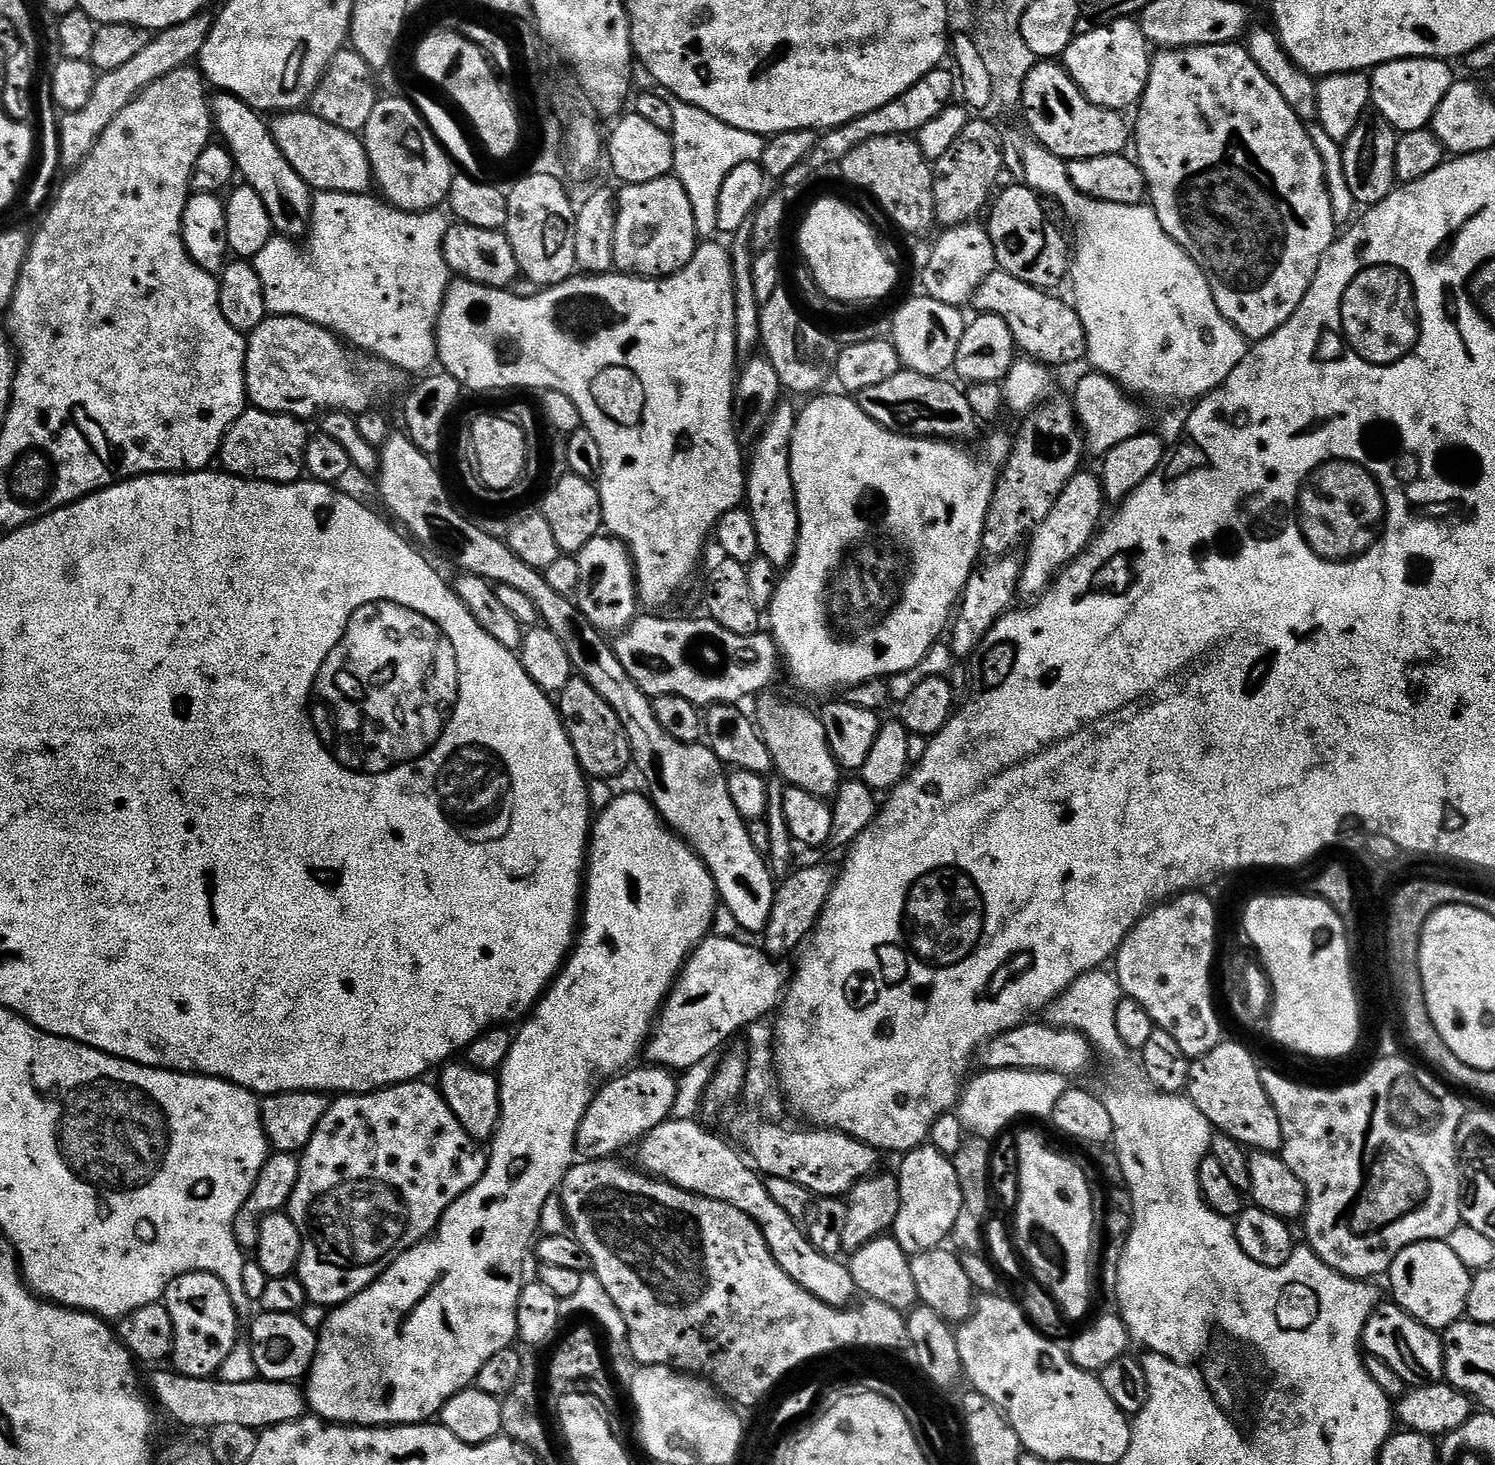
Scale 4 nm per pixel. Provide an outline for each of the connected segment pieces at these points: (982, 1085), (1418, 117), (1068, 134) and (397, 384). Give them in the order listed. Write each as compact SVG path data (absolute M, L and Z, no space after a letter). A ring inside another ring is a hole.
M1015 1068L1001 1072L984 1070L981 1073L981 1076L973 1075L967 1081L960 1097L958 1115L969 1133L985 1138L998 1135L1007 1124L1015 1122L1016 1116L1051 1117L1054 1106L1066 1087L1065 1077L1058 1072Z
M1415 56L1409 60L1391 60L1371 69L1371 107L1390 122L1397 133L1422 130L1431 125L1434 110L1442 106L1442 98L1450 94L1450 86L1456 83L1457 73L1452 73L1449 61L1431 56Z
M1037 62L1024 83L1022 113L1035 139L1064 161L1118 156L1130 144L1130 124L1119 111L1098 106L1076 84L1060 62Z
M271 315L255 328L247 341L248 401L264 412L282 413L303 420L311 420L316 414L328 411L344 411L359 416L371 411L377 400L394 395L402 386L402 374L392 364L366 354L358 359L358 354L331 329L297 316Z

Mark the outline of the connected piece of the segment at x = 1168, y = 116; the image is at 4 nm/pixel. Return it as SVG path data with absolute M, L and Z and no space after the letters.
M1243 43L1211 44L1210 46L1194 46L1193 48L1165 48L1152 56L1152 67L1148 70L1148 85L1140 97L1136 124L1134 120L1135 159L1148 183L1151 207L1155 208L1162 226L1170 238L1189 252L1196 263L1204 269L1212 281L1214 300L1218 302L1218 310L1237 330L1244 335L1245 340L1255 342L1264 340L1274 330L1286 322L1302 306L1302 298L1310 290L1314 278L1318 274L1318 266L1322 258L1336 241L1338 225L1334 218L1334 206L1328 193L1328 179L1324 173L1324 160L1320 151L1314 146L1312 133L1306 127L1305 121L1282 98L1278 86L1262 74L1258 62L1248 53Z

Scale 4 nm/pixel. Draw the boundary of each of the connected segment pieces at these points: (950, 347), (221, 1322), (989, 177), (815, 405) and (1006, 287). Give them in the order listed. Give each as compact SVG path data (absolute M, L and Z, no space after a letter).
M919 294L908 300L892 316L890 339L898 350L900 363L907 371L923 376L943 377L951 373L956 363L958 346L962 346L962 334L966 327L966 316L961 309L938 302L933 296Z
M191 1272L179 1276L164 1293L163 1303L174 1318L174 1346L170 1357L175 1371L184 1376L215 1377L222 1362L230 1358L240 1336L242 1317L236 1310L233 1289L209 1272Z
M988 118L969 119L958 142L954 142L954 146L950 146L950 150L946 150L946 154L935 161L936 219L941 225L955 226L975 221L979 217L976 215L984 207L989 207L994 196L992 187L1004 168L1004 140L992 124L995 123Z
M816 394L808 401L809 404L799 409L796 418L796 429L794 430L794 438L792 439L792 454L790 458L790 466L792 470L792 481L794 482L794 490L796 491L796 505L800 511L800 537L798 538L798 546L796 547L796 557L792 559L792 563L788 565L786 571L781 575L780 585L776 588L774 594L774 602L770 609L772 615L771 635L774 637L776 647L780 649L780 655L783 663L786 665L786 672L792 675L792 680L804 692L828 692L831 688L841 688L847 690L855 686L855 684L865 684L871 680L879 680L881 678L891 678L901 676L903 672L911 672L919 669L924 663L926 654L931 648L941 643L940 636L949 631L950 621L953 619L954 613L957 611L958 605L961 603L961 597L964 588L967 586L968 579L972 573L978 568L976 559L982 556L984 546L984 527L986 526L986 518L990 510L990 504L996 493L996 482L998 479L998 466L1003 466L1008 461L1008 455L1012 453L1013 441L1007 440L1002 433L996 432L988 440L988 445L984 448L984 457L979 460L976 456L971 456L964 448L959 448L959 443L953 442L948 438L929 438L927 436L910 436L898 432L891 432L889 428L884 428L876 422L874 418L870 418L870 414L866 414L866 410L860 408L859 403L851 395L839 394L840 396L824 396L825 394Z
M997 270L984 279L982 286L978 286L970 304L971 307L977 308L977 313L989 312L1006 321L1016 339L1017 349L1025 357L1039 358L1053 365L1076 364L1085 359L1088 335L1075 307L1065 300L1059 300L1051 291L1035 288L1004 271Z

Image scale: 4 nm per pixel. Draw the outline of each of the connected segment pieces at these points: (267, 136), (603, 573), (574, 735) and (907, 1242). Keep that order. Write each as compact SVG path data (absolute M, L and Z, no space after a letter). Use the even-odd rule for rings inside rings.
M220 92L215 97L214 108L218 115L214 128L220 132L228 153L234 158L236 171L245 183L261 194L262 200L270 210L273 229L287 239L303 239L310 231L312 224L314 192L294 170L286 156L277 146L269 123L256 109L249 106L242 98L231 92Z
M601 534L590 538L575 557L582 574L578 597L582 614L586 614L589 622L605 634L619 634L629 628L638 615L636 607L642 604L642 597L638 591L636 565L628 545L611 534Z
M574 676L558 696L558 710L566 721L565 728L572 740L580 767L595 779L613 779L622 773L634 758L629 736L617 712L589 682Z
M931 1146L903 1153L898 1171L900 1209L894 1225L894 1237L909 1254L941 1247L951 1237L958 1214L964 1211L962 1186L953 1157Z

